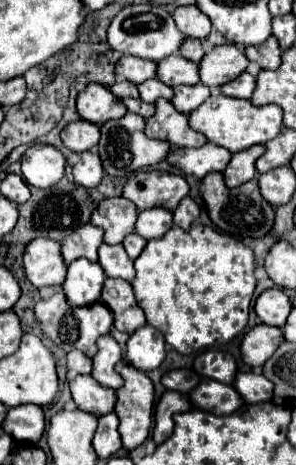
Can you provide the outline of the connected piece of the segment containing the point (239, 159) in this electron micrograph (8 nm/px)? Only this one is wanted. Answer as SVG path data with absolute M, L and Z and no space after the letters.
M265 145L249 147L247 151L239 151L233 155L231 163L223 171L227 187L239 187L241 183L255 177L255 161L265 153Z

